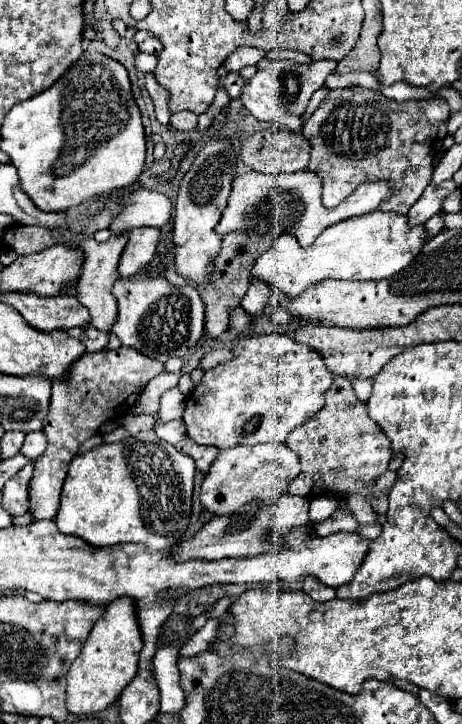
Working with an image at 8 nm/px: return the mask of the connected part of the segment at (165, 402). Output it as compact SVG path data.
M178 387L167 390L161 397L159 420L168 422L176 418L182 418L185 409L185 396Z

